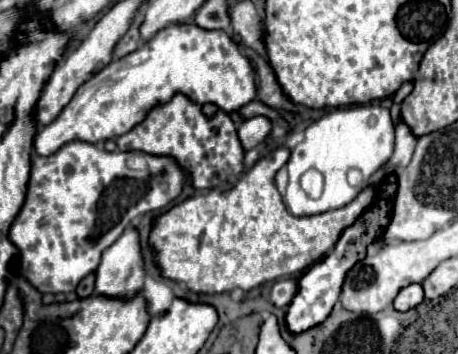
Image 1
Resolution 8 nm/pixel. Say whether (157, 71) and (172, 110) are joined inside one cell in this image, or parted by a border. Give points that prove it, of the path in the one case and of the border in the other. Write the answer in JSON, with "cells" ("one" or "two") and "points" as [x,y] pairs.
{"cells":"two","points":[[116,140],[117,137],[128,133],[135,125],[138,125],[153,107],[167,103],[177,93],[184,93],[191,101],[202,105]]}

